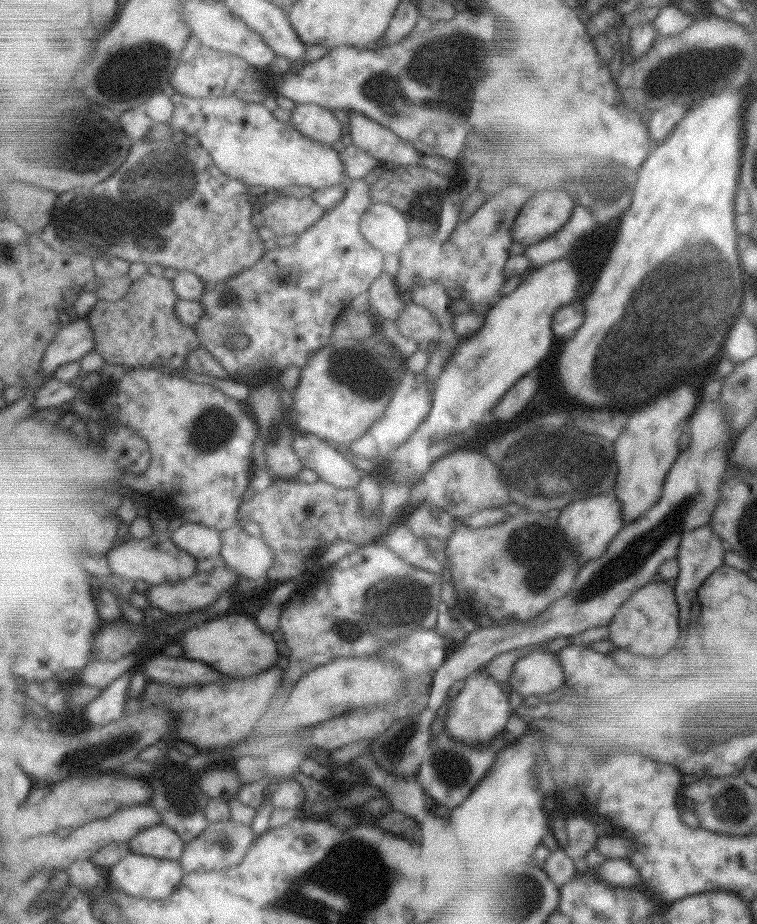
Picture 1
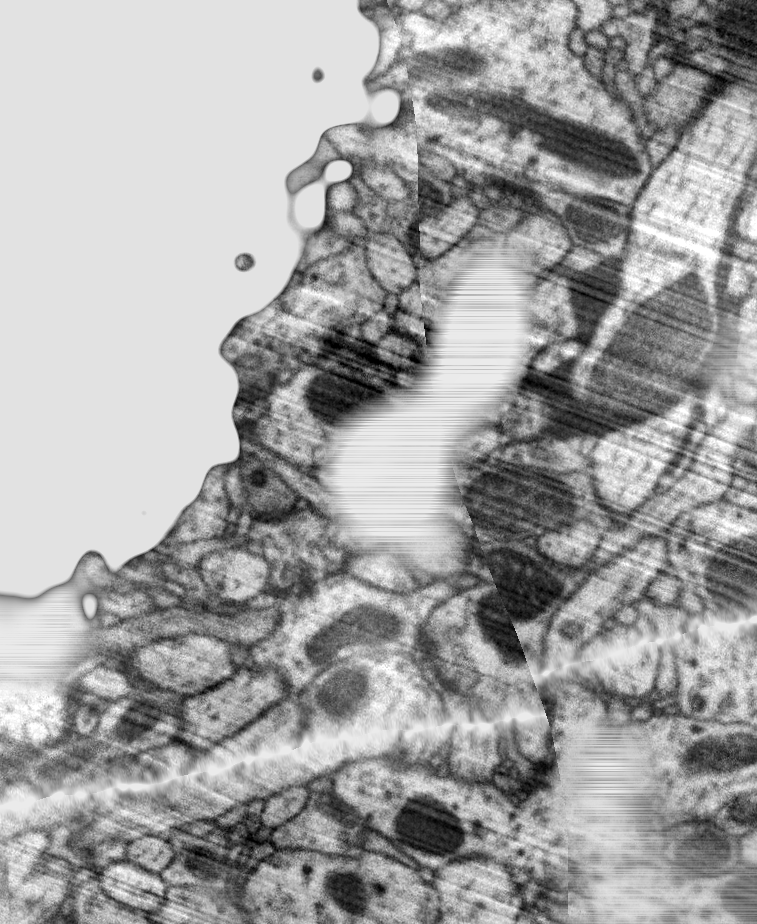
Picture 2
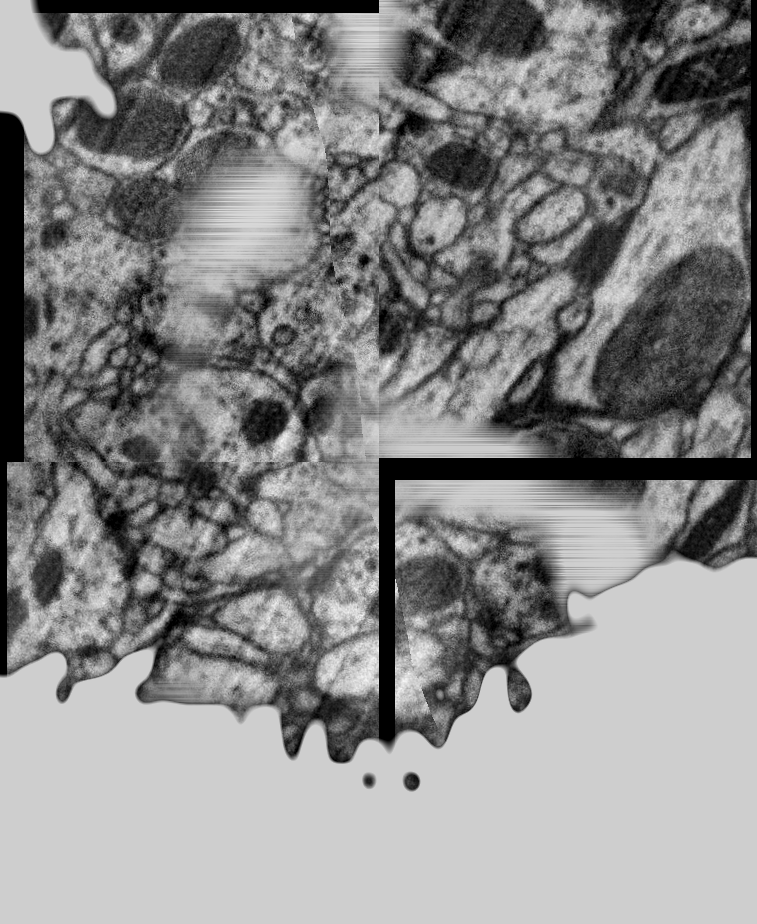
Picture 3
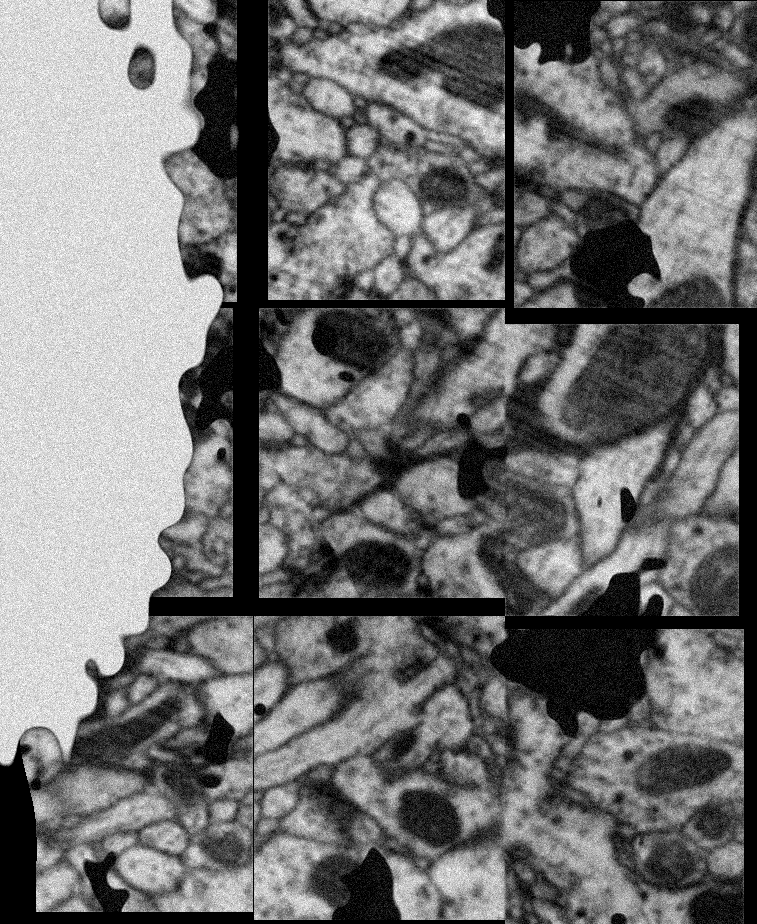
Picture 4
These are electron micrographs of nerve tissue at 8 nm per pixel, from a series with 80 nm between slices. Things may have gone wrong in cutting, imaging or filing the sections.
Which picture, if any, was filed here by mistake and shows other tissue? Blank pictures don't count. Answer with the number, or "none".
none

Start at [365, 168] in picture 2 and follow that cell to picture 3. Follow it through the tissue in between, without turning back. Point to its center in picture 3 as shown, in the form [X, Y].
[424, 105]

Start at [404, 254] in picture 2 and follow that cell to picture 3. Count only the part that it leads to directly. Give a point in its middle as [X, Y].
[399, 182]

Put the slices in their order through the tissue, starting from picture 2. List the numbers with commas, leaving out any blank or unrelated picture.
2, 4, 1, 3

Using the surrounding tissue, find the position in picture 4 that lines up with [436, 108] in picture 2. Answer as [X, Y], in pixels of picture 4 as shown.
[455, 99]

